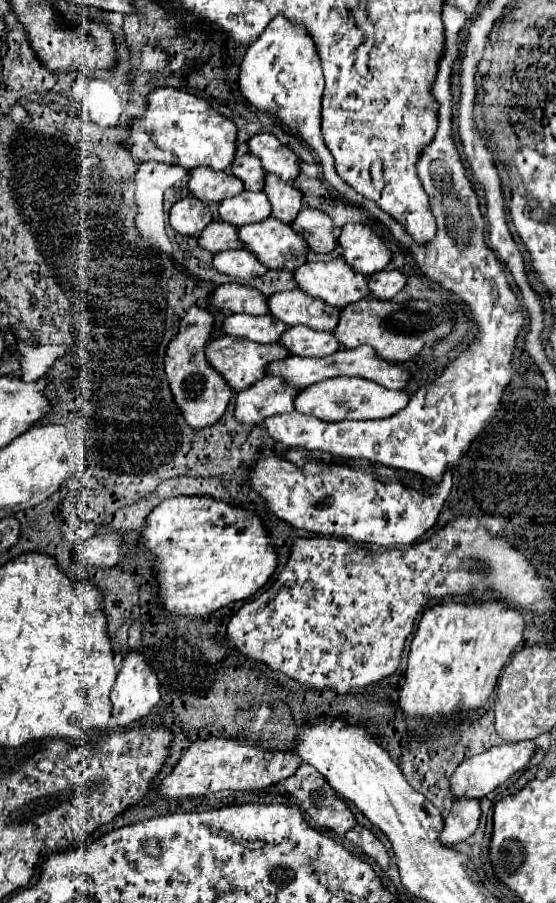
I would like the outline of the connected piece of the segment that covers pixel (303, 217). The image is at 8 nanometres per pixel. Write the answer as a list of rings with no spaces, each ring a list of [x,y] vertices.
[[[303,207],[295,217],[295,221],[291,223],[291,227],[305,239],[307,247],[313,253],[329,253],[337,247],[335,227],[331,219],[317,209]]]

